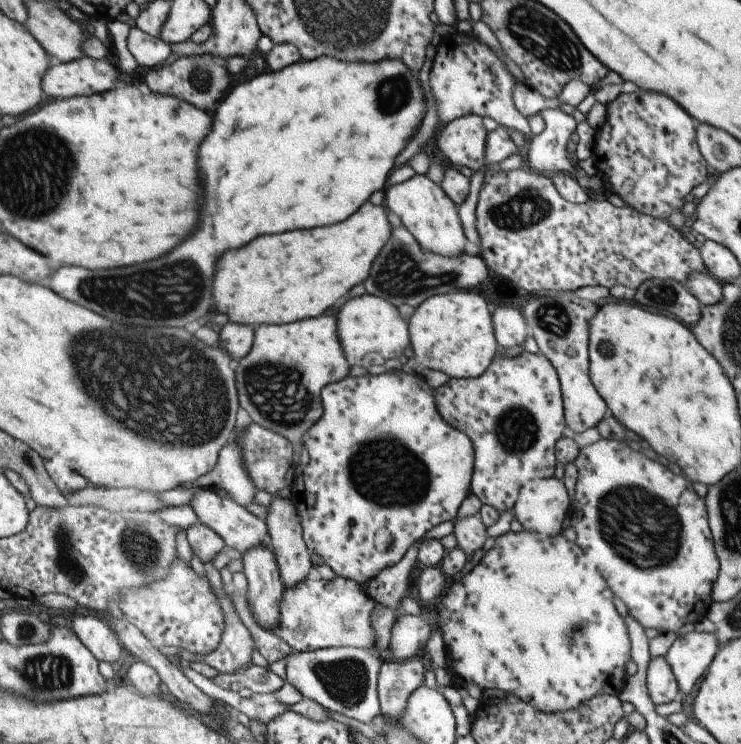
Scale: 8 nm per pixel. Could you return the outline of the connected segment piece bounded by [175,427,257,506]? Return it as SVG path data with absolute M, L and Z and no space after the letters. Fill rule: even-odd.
M234 428L231 440L226 445L223 445L223 448L218 452L213 468L210 468L207 473L198 476L195 480L179 484L175 488L190 489L197 486L211 487L213 490L223 488L241 506L253 502L257 490L255 490L251 479L243 468L240 450L234 442L234 434L242 428Z

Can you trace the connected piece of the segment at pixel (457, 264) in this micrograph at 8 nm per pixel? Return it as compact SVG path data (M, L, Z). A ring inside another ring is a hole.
M403 225L397 228L390 226L389 238L373 259L369 276L362 284L366 292L383 298L393 306L407 304L415 308L430 296L471 290L483 284L487 271L487 265L479 254L471 255L463 251L456 257L439 256L421 249L415 237Z

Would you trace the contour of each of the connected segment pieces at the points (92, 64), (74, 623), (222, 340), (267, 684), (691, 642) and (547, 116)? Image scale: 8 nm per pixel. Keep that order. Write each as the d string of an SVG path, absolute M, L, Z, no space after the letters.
M79 57L68 63L49 66L40 85L48 100L86 97L113 89L118 74L118 68L106 58Z
M73 615L70 628L98 661L112 664L119 658L121 646L116 634L97 616Z
M225 323L218 332L218 348L228 354L235 364L237 358L245 356L252 345L253 328L235 323Z
M252 664L246 666L241 672L231 674L217 673L210 679L211 682L214 682L215 685L222 689L237 692L241 688L249 688L252 693L272 693L285 681L267 670L267 667L261 668Z
M691 631L677 635L664 657L671 667L678 692L684 696L693 690L719 648L715 633Z
M545 107L538 114L542 115L544 128L537 135L529 138L527 159L525 160L526 167L543 174L545 172L563 172L574 175L577 172L577 168L570 161L570 155L567 153L567 140L569 140L569 136L575 130L575 120L571 115L559 109Z

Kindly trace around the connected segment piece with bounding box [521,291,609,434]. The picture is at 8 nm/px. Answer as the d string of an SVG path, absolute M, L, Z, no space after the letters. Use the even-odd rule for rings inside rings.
M551 291L531 296L528 302L524 300L521 311L538 349L557 373L564 421L567 428L577 434L595 427L609 412L591 384L588 373L588 320L595 314L597 307L591 301L578 298L574 292Z

